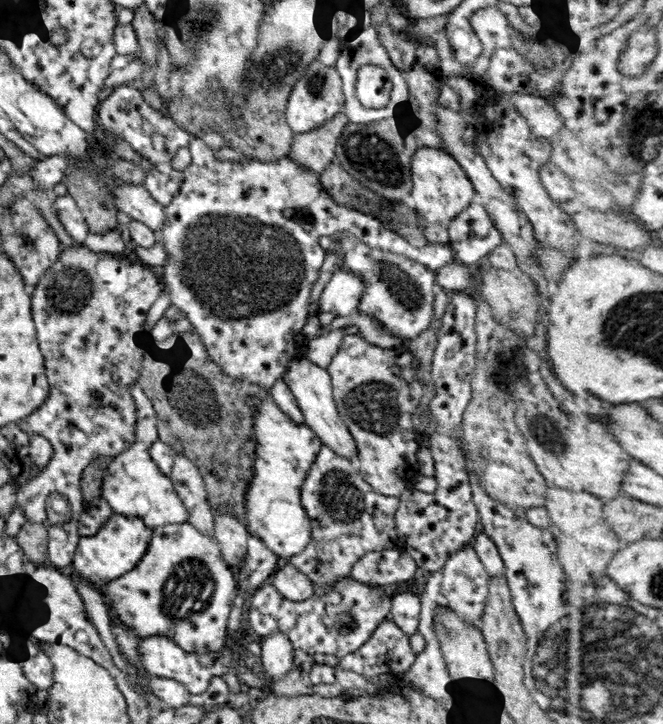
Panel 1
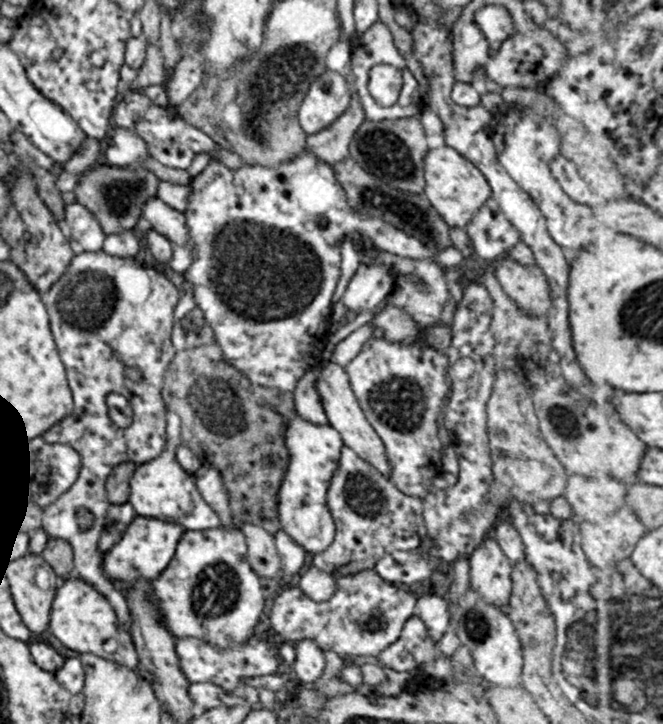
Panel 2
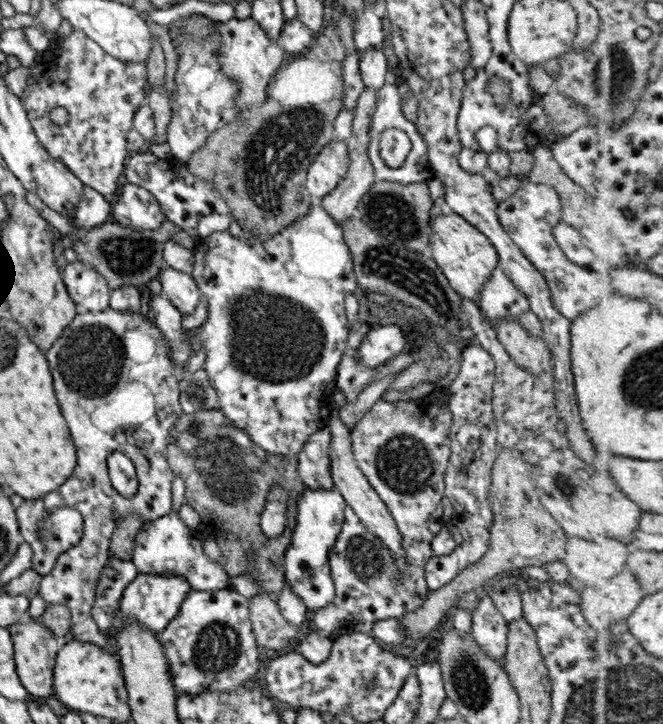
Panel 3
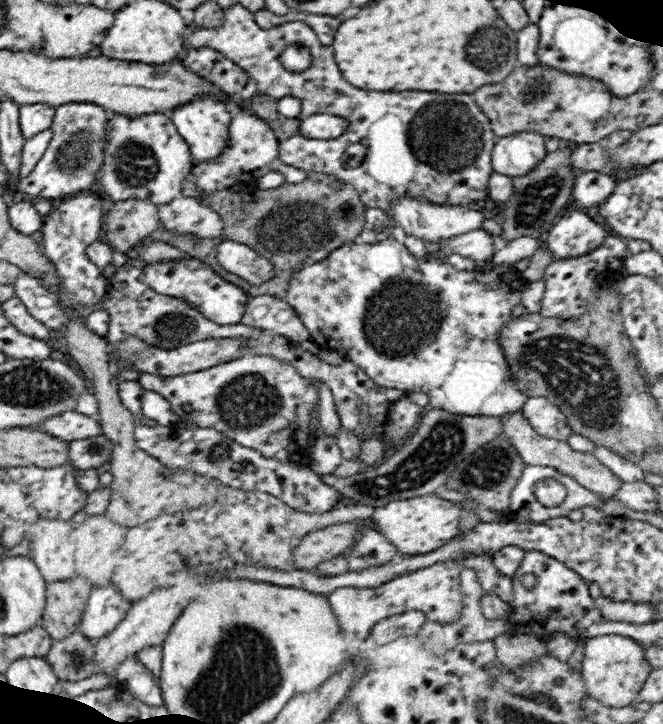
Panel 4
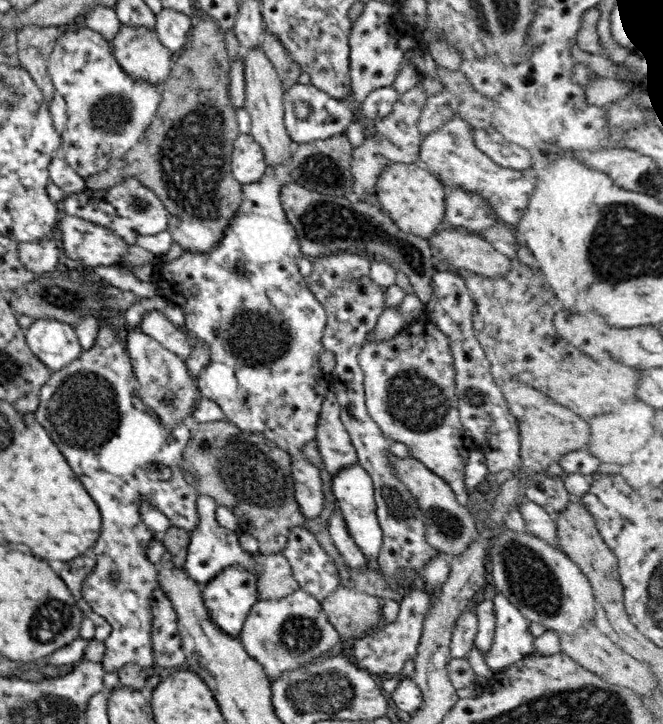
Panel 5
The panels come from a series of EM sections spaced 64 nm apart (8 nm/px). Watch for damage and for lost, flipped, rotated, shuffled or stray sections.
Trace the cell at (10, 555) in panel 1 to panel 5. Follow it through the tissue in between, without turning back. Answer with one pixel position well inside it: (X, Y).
(129, 712)

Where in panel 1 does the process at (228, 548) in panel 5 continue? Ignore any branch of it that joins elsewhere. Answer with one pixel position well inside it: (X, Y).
(132, 485)

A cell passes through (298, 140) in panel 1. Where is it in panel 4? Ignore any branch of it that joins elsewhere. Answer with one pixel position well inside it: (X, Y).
(532, 448)

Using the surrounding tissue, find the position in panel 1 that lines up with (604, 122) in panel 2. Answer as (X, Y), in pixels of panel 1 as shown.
(593, 131)

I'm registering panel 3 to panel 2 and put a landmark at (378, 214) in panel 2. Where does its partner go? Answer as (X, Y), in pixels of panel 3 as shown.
(383, 278)

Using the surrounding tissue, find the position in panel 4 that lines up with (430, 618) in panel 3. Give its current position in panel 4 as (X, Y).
(92, 370)

